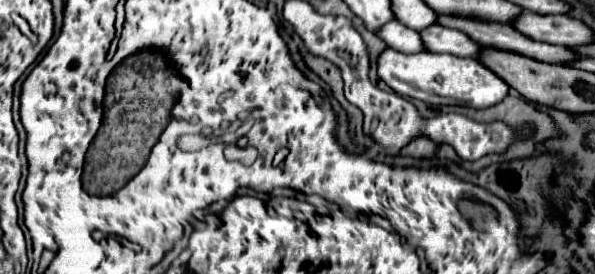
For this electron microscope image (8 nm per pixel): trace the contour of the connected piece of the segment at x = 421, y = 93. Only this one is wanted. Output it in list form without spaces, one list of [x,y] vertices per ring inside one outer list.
[[[385,48],[377,58],[377,76],[399,96],[417,98],[427,104],[463,104],[469,108],[489,108],[501,102],[509,94],[509,86],[499,80],[489,68],[479,60],[459,58],[451,54],[417,52],[403,54],[393,48]]]

